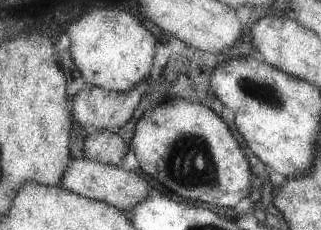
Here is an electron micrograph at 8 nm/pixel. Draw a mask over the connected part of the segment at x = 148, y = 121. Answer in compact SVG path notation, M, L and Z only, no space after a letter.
M169 100L159 104L141 120L131 148L141 170L177 196L235 210L253 194L253 164L247 150L227 120L199 102Z

